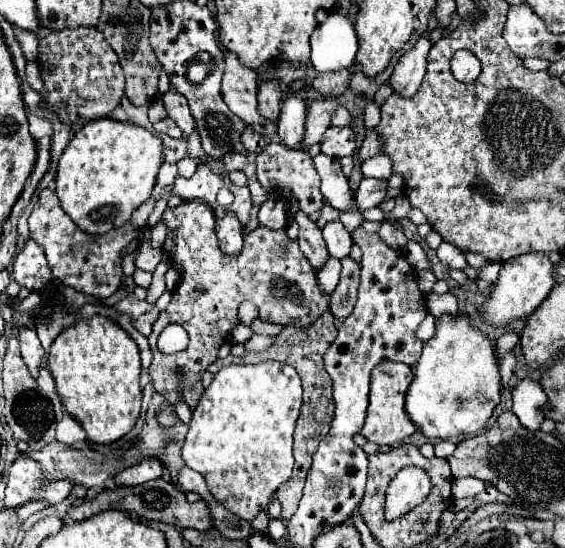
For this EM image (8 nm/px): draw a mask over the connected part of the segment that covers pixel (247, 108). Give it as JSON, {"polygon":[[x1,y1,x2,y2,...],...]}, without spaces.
{"polygon":[[226,53,226,69,222,79,222,95,226,105,248,125,264,125,266,119,256,107,258,73,244,67,234,53]]}

